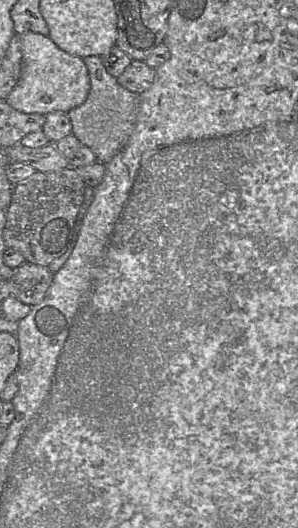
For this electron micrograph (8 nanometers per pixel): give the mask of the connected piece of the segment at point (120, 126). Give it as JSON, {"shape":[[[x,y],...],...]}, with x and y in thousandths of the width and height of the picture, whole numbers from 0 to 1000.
{"shape":[[[336,106],[279,110],[302,148],[302,172],[285,193],[228,210],[242,254],[275,275],[292,277],[322,295],[322,305],[366,307],[426,273],[446,252],[463,205],[463,178],[409,165],[393,148],[372,144]]]}

